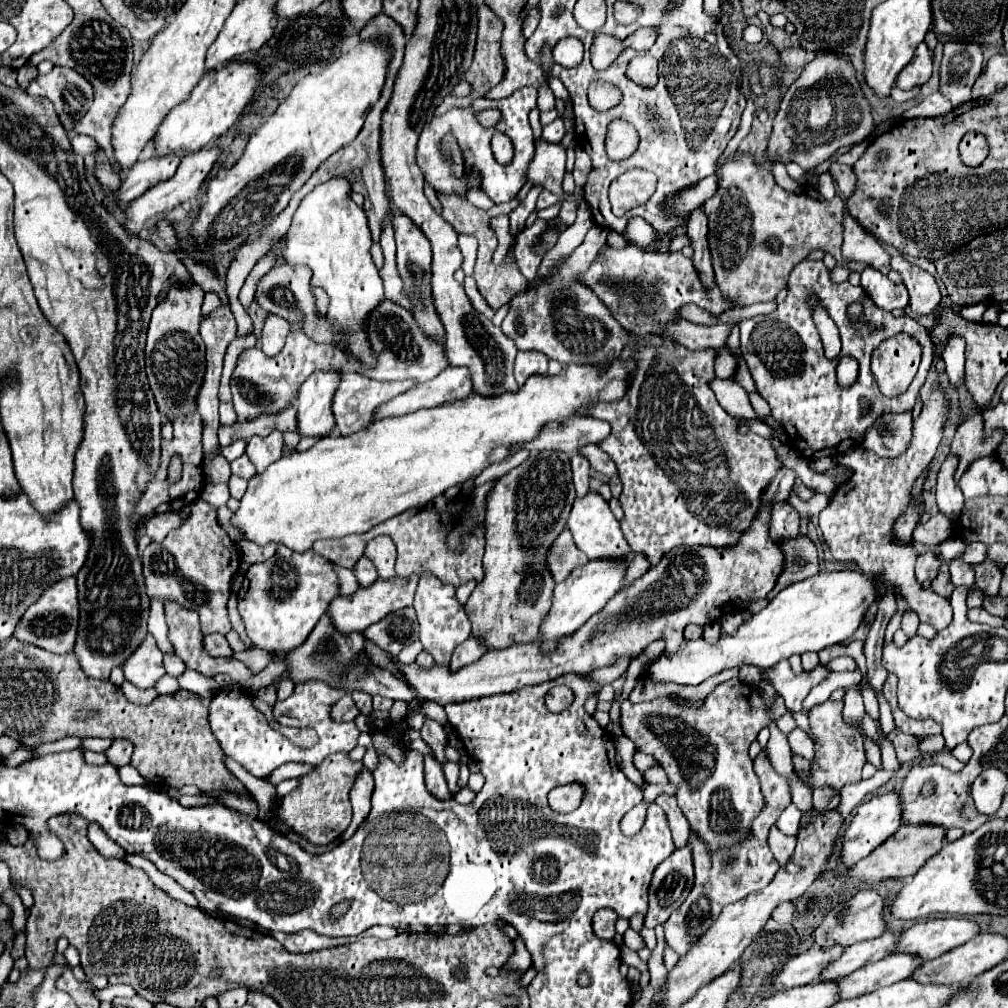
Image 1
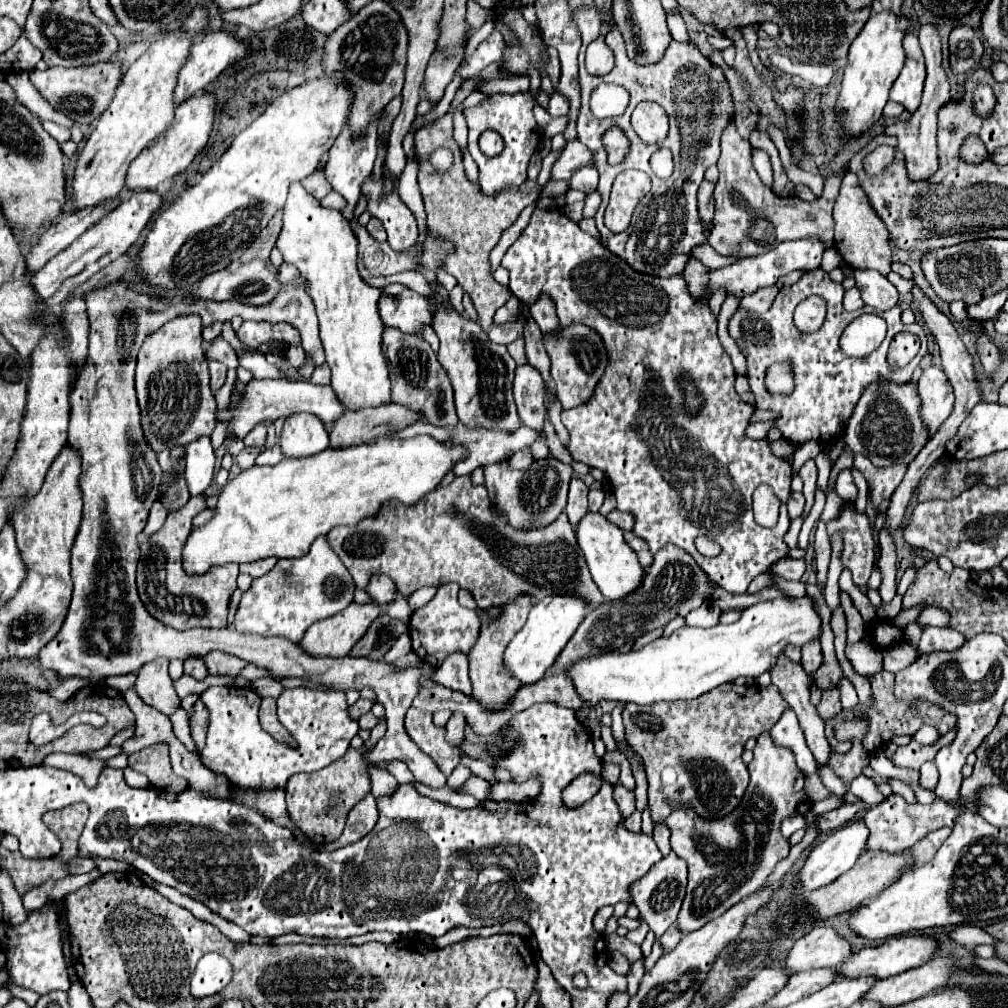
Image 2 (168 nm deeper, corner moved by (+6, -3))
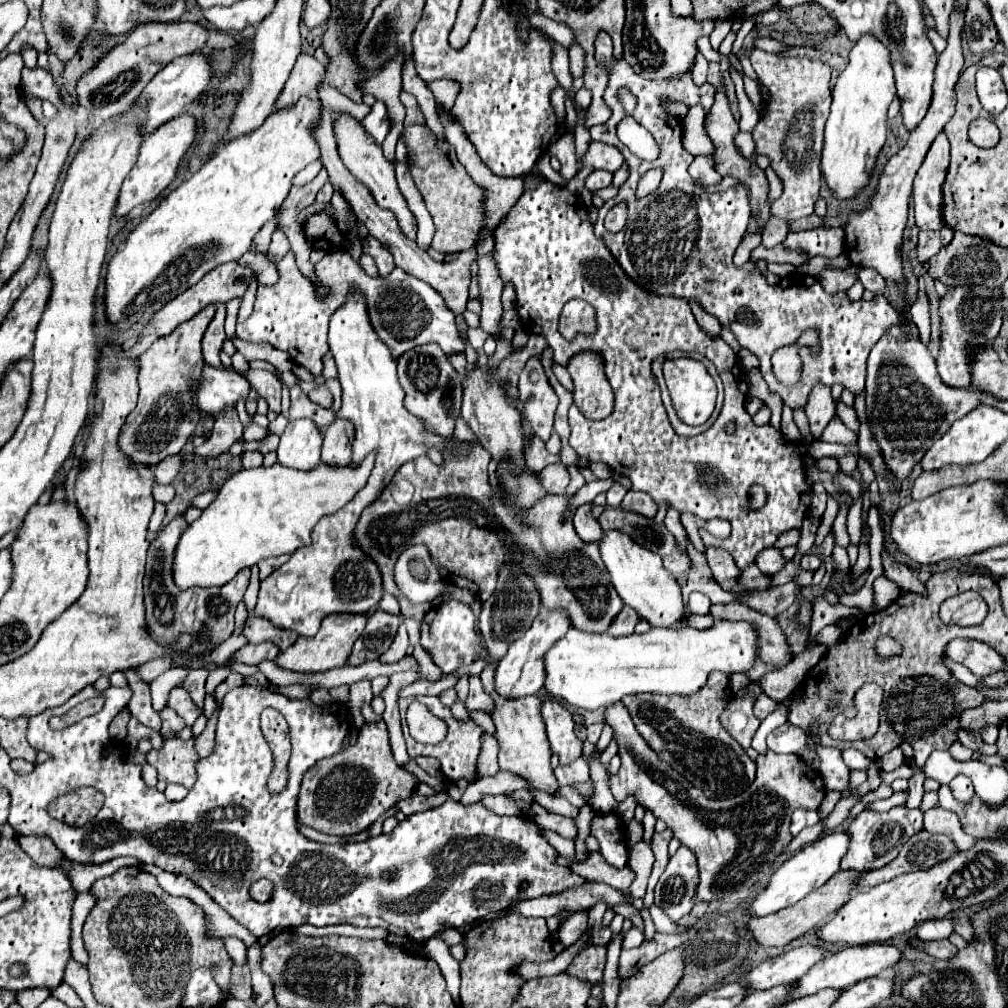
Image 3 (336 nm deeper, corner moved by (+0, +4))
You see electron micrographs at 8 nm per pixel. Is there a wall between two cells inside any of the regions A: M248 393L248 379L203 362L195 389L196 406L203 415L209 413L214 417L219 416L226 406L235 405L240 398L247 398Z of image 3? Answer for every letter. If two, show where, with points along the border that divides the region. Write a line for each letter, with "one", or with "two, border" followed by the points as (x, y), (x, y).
A: one

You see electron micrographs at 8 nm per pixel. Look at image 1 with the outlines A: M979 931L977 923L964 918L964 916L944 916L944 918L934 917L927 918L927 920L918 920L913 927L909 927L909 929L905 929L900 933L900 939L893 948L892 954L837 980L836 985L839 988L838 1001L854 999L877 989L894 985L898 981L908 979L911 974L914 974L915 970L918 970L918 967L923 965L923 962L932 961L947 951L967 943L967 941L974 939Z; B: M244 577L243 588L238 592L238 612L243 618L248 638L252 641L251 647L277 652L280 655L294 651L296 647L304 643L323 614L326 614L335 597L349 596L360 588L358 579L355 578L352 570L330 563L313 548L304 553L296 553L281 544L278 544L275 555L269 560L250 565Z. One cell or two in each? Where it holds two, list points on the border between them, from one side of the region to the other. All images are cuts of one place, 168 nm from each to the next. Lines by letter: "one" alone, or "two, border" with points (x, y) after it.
A: two, border (892, 953), (914, 954), (924, 961)
B: two, border (334, 564), (333, 570), (339, 579), (339, 592), (341, 594)

